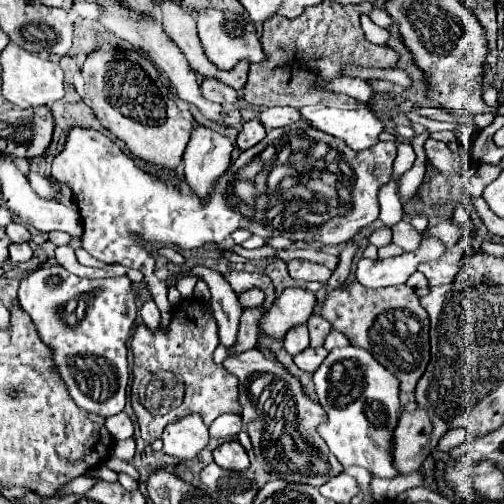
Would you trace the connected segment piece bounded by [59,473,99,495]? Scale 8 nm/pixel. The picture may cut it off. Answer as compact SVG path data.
M81 475L81 477L77 477L77 479L73 479L59 495L69 495L69 493L85 493L85 491L89 491L89 487L93 487L93 483L99 483L99 477L95 477L95 475Z

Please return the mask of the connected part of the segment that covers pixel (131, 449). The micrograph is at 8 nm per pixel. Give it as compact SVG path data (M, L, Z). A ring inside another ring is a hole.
M133 439L115 441L113 449L111 449L111 455L117 457L117 459L123 459L123 461L131 461L135 457L135 441Z

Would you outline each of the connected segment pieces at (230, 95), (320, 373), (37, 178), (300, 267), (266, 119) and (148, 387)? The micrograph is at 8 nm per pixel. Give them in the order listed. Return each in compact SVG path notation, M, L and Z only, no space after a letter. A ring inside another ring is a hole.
M205 79L201 83L201 93L205 99L221 103L221 105L225 105L225 103L231 105L231 103L239 101L239 93L231 87L227 87L225 83L217 83L217 79Z
M353 345L333 349L313 373L313 381L329 419L319 427L319 433L341 465L359 465L371 475L395 477L397 469L391 465L389 451L399 417L399 381L369 351Z
M29 171L29 173L27 173L27 179L29 179L29 185L33 187L33 191L37 191L41 197L53 199L53 197L51 197L49 181L47 181L43 175L39 175L39 173L35 173L35 171Z
M293 259L287 263L289 275L295 281L321 281L325 283L331 277L331 271L325 265L313 263L313 261L303 261L303 259Z
M269 107L259 113L259 119L265 127L287 127L301 119L301 113L293 107Z
M185 299L173 307L167 329L151 330L140 325L134 331L131 341L131 405L145 443L151 445L161 439L167 423L173 423L189 413L199 413L205 425L211 425L223 413L241 415L237 377L213 361L217 333L213 327L213 317L201 301ZM177 391L183 391L183 401L179 407Z

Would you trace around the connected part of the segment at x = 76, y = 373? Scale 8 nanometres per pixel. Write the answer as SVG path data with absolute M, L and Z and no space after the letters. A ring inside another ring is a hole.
M61 265L43 267L29 273L19 287L19 305L33 319L37 333L41 335L41 341L45 341L45 345L53 351L53 365L57 367L61 379L65 379L71 399L77 403L77 407L101 417L117 415L125 407L125 389L129 383L127 339L137 313L135 293L137 287L129 281L129 277L81 279L65 271ZM61 311L71 311L71 317L67 315L63 319Z

